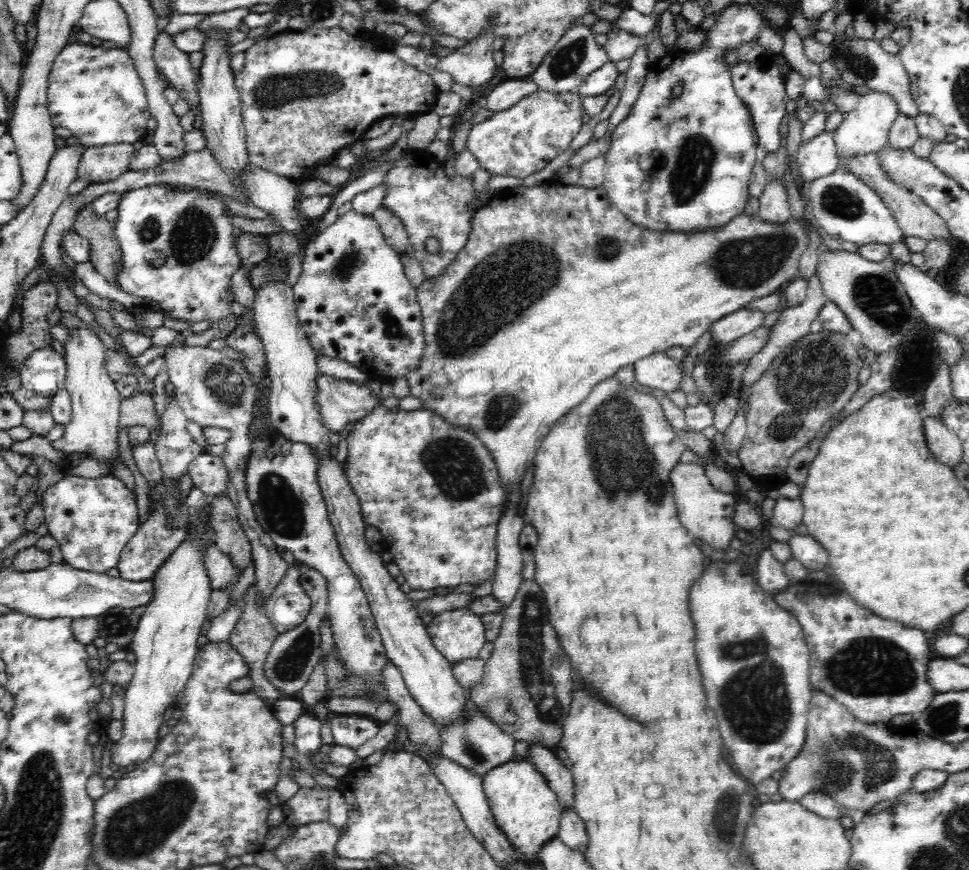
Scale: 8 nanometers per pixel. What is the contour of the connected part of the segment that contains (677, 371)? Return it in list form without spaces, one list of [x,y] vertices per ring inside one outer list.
[[[654,352],[634,364],[637,386],[650,391],[654,388],[664,392],[680,390],[682,364],[668,357],[665,352]]]

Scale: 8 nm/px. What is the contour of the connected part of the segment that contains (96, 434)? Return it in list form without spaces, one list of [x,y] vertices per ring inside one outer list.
[[[88,325],[81,329],[72,329],[71,338],[64,345],[67,377],[65,388],[71,395],[72,416],[65,425],[62,436],[51,442],[52,446],[67,456],[78,453],[86,458],[103,461],[108,467],[105,476],[116,478],[114,469],[122,463],[118,444],[120,395],[116,390],[115,380],[109,376],[105,367],[102,341]]]

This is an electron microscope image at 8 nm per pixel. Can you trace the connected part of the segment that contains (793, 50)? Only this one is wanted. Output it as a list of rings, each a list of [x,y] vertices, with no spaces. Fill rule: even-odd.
[[[791,26],[784,30],[782,38],[783,50],[781,53],[787,61],[786,68],[798,72],[805,80],[818,77],[820,66],[810,62],[804,55],[801,37]]]

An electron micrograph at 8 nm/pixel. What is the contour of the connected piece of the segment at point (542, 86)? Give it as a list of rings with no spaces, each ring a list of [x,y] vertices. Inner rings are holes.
[[[575,25],[561,37],[561,40],[548,52],[544,61],[529,78],[541,91],[556,94],[576,92],[580,83],[592,72],[600,69],[607,61],[609,59],[606,51],[596,44],[589,28]]]

